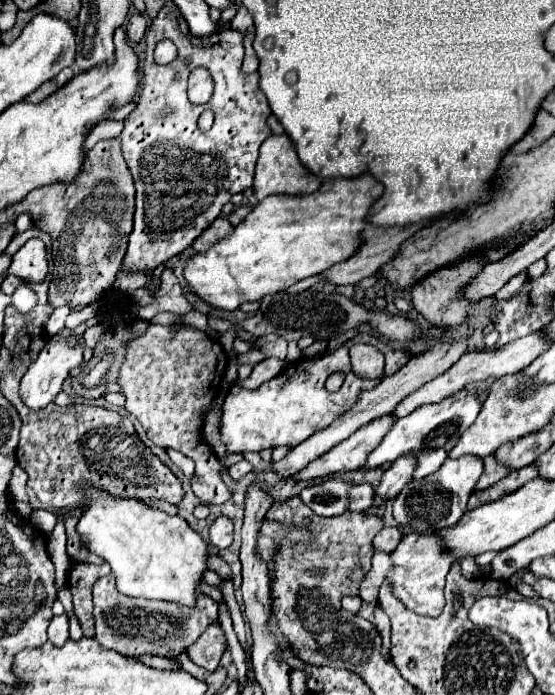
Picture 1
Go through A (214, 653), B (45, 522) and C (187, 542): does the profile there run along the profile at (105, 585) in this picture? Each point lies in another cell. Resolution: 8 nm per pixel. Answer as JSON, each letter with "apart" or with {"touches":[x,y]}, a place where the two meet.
{"A":{"touches":[200,635]},"B":"apart","C":{"touches":[153,599]}}

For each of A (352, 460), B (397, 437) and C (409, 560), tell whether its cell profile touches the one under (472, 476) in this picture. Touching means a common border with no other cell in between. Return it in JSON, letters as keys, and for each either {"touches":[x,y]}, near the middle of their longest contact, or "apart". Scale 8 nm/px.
{"A":"apart","B":{"touches":[431,472]},"C":{"touches":[419,533]}}

